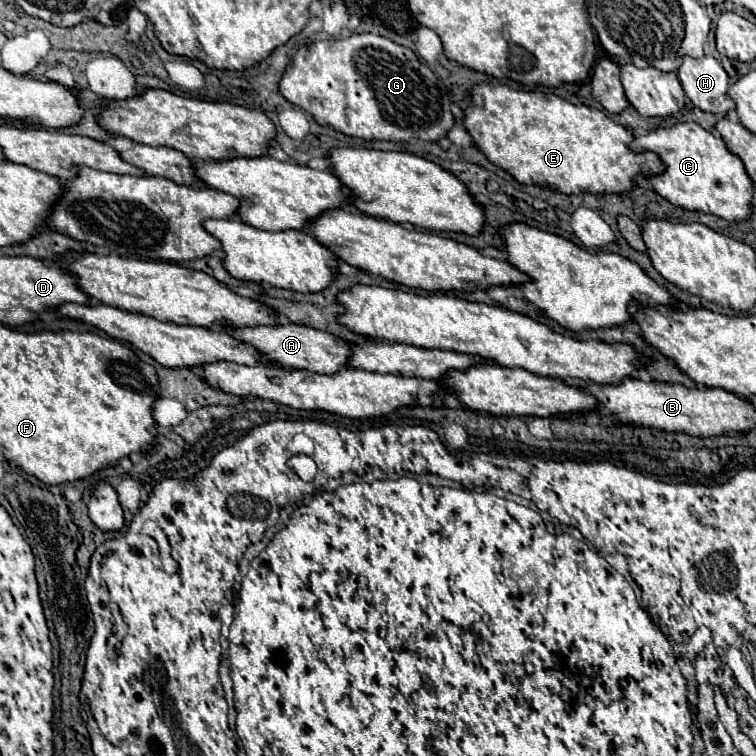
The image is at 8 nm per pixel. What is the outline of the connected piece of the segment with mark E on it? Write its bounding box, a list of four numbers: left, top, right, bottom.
[465,83,665,195]

